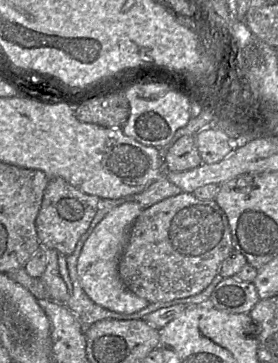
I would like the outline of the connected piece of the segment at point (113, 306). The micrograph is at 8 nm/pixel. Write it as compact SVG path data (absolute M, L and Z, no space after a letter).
M126 202L110 210L84 243L78 258L77 273L84 292L97 305L117 313L132 314L149 305L146 299L138 297L124 286L118 273L119 258L130 228L143 209L137 202Z

